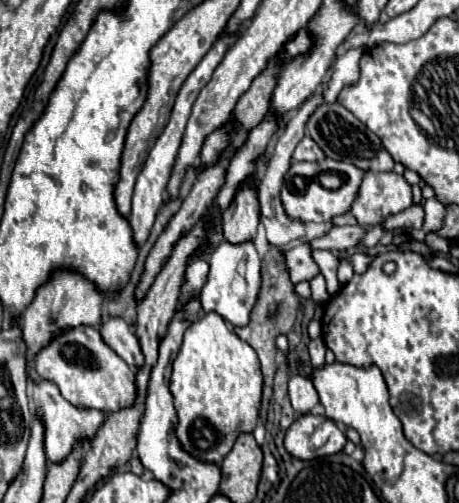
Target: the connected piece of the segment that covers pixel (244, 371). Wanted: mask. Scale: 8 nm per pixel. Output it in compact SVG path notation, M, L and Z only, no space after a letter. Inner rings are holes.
M207 313L203 315L201 321L189 325L179 355L173 361L173 375L171 375L171 393L179 417L175 433L181 447L199 461L219 465L241 433L253 433L259 419L261 385L263 385L263 375L259 369L257 353L249 343L241 341L217 313Z

